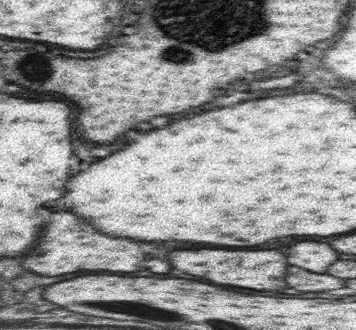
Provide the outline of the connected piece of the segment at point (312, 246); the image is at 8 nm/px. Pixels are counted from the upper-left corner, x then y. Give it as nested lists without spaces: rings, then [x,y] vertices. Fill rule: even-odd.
[[[297,242],[287,248],[287,260],[293,266],[301,266],[309,272],[325,274],[327,268],[339,260],[340,252],[333,250],[325,242]]]

